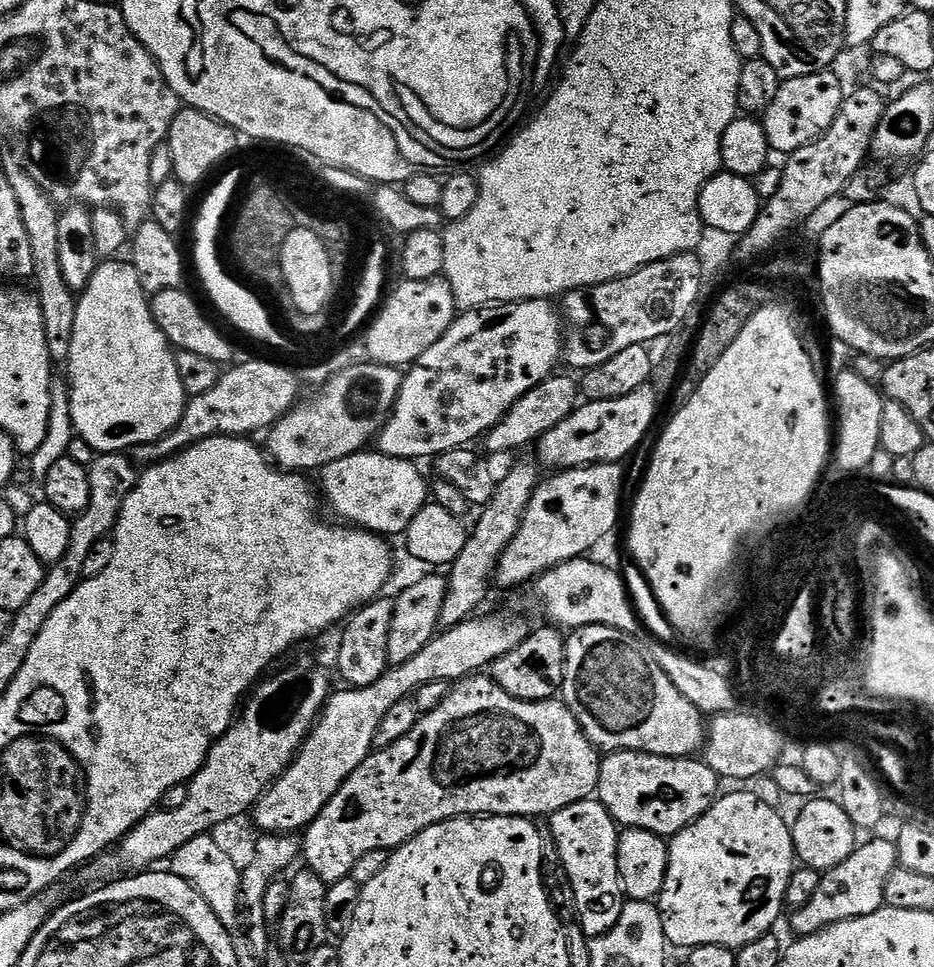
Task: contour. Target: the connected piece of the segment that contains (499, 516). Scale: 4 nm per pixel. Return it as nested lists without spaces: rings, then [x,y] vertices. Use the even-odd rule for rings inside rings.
[[[535,463],[516,464],[496,485],[496,493],[489,504],[483,505],[480,517],[476,525],[471,525],[466,546],[462,546],[462,554],[450,565],[447,573],[448,589],[446,598],[442,602],[442,614],[440,615],[440,628],[453,628],[469,619],[472,612],[488,596],[488,584],[493,583],[496,567],[514,534],[518,534],[518,526],[524,517],[526,506],[534,494],[536,485],[542,479],[542,472]]]

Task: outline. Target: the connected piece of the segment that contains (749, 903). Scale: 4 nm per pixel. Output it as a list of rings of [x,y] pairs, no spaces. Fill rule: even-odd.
[[[725,791],[723,795],[716,799],[714,806],[710,806],[710,810],[706,810],[706,814],[702,818],[698,818],[690,826],[683,828],[677,836],[671,837],[668,845],[666,882],[662,886],[658,897],[658,907],[662,914],[662,926],[666,930],[666,938],[673,949],[691,950],[698,946],[726,946],[739,950],[750,942],[754,942],[754,938],[769,935],[775,929],[772,927],[775,926],[780,911],[785,911],[786,886],[790,886],[792,873],[798,867],[789,821],[787,819],[784,821],[762,797],[755,796],[752,792],[727,792]]]

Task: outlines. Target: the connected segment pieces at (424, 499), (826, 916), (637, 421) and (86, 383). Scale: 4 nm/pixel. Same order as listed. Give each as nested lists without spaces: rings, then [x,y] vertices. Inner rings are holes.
[[[379,450],[355,452],[346,458],[338,458],[338,462],[327,464],[319,473],[318,488],[327,511],[329,508],[337,521],[354,528],[363,528],[365,532],[375,532],[385,538],[403,537],[410,522],[414,522],[414,518],[430,500],[430,484],[428,480],[424,481],[420,467],[419,463],[394,458]]]
[[[868,840],[861,843],[842,862],[842,866],[834,866],[829,872],[823,873],[818,882],[818,891],[806,906],[795,909],[792,915],[792,928],[797,937],[809,936],[831,924],[843,920],[862,918],[866,914],[874,914],[879,908],[885,907],[887,880],[898,866],[896,857],[896,841]]]
[[[649,386],[626,394],[626,398],[614,398],[610,402],[581,403],[554,430],[550,430],[535,445],[540,455],[539,463],[548,470],[584,468],[588,464],[614,464],[624,459],[643,442],[656,420],[655,387]]]
[[[124,258],[97,263],[94,278],[79,293],[74,318],[74,342],[66,365],[70,414],[76,434],[98,454],[123,452],[160,440],[184,417],[186,397],[178,378],[176,352],[152,317],[149,293],[145,292],[136,267]]]

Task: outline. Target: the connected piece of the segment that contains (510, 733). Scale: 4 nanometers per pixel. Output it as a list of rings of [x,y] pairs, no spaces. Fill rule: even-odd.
[[[477,674],[467,677],[453,683],[447,698],[438,706],[434,706],[434,710],[423,713],[414,726],[414,730],[410,730],[410,734],[406,738],[394,742],[394,746],[389,748],[373,751],[372,755],[366,758],[366,762],[362,762],[362,766],[358,766],[358,770],[354,770],[354,774],[350,774],[350,778],[346,778],[346,782],[338,790],[338,794],[334,794],[334,798],[330,798],[330,802],[321,810],[318,818],[314,823],[309,824],[303,833],[303,863],[308,863],[305,864],[307,871],[318,874],[318,878],[322,878],[322,882],[329,885],[339,880],[349,879],[352,875],[352,867],[358,862],[358,858],[362,858],[362,854],[370,854],[374,850],[395,850],[401,844],[405,844],[406,841],[412,840],[422,830],[426,830],[435,824],[441,824],[443,820],[485,816],[551,817],[553,812],[562,810],[579,800],[589,799],[596,792],[598,778],[600,777],[601,759],[601,753],[586,738],[578,718],[574,718],[572,711],[564,705],[563,699],[553,698],[551,700],[539,700],[538,702],[519,700],[510,694],[506,694],[506,690],[502,690],[502,686],[498,686],[492,681],[491,675]]]

